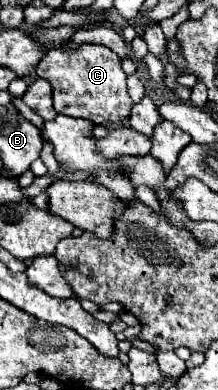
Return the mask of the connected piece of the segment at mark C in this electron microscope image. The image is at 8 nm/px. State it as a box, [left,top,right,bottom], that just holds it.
[36,44,132,124]

